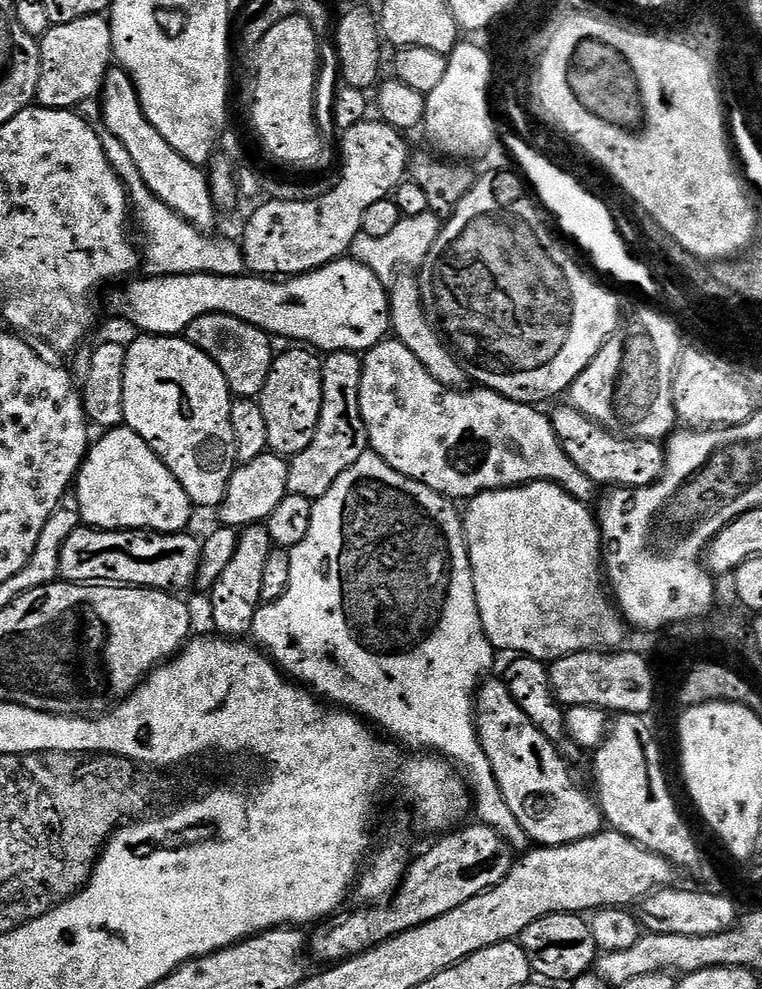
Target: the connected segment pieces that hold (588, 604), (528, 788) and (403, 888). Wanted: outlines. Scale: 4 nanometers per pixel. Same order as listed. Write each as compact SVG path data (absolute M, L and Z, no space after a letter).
M539 480L533 484L517 484L514 488L491 488L489 492L479 492L471 497L463 509L464 536L468 540L468 557L474 578L474 594L478 602L478 614L482 618L482 626L486 630L486 638L493 649L508 654L533 656L536 660L551 662L560 656L569 656L575 652L591 652L593 650L616 650L624 640L626 621L616 607L609 589L606 587L606 576L602 571L602 545L600 543L600 526L596 522L593 509L585 501L571 496L564 488Z
M488 678L481 683L476 696L476 733L480 739L482 750L486 750L486 758L490 758L490 766L494 770L494 778L498 778L498 786L502 790L502 798L506 798L506 806L510 806L514 818L522 826L533 845L553 848L570 842L578 842L582 838L590 838L605 827L606 821L599 803L591 795L580 789L576 776L572 773L573 765L565 760L559 747L553 744L524 711L514 702L510 690L503 679Z
M472 822L469 828L459 828L441 835L437 839L441 840L433 848L426 849L417 860L415 857L409 863L404 881L387 902L380 902L375 906L360 906L364 908L357 912L345 911L321 923L315 929L316 934L310 938L311 959L316 959L320 966L340 964L351 956L377 948L382 942L414 926L422 926L434 918L442 918L442 914L462 906L462 902L470 902L470 898L498 886L512 869L512 845L489 824Z

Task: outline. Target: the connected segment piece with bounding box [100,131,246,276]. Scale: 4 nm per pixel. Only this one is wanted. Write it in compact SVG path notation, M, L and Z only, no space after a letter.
M106 131L100 132L100 141L106 150L106 158L114 166L128 189L130 212L134 217L134 224L140 227L144 235L144 248L142 244L142 256L146 261L147 271L153 276L185 276L186 274L214 274L215 276L243 276L244 249L239 243L232 240L219 240L207 231L194 227L186 222L174 210L170 210L158 199L151 190L142 182L142 174L138 174L138 166L134 166L134 158L130 158L130 150L114 138L114 134Z

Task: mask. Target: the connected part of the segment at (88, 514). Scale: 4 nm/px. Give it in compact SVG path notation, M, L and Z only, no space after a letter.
M130 427L107 429L100 441L89 447L80 473L74 481L74 493L78 500L83 523L89 528L102 528L106 532L147 530L149 532L183 532L192 520L194 505L182 486L170 474L170 470L158 458L158 454Z

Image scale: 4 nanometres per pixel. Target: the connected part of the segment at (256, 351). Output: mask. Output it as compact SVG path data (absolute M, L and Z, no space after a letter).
M202 314L202 318L194 318L194 322L190 322L186 339L202 350L202 354L206 354L218 370L222 370L222 378L226 378L233 397L259 397L266 386L266 378L270 378L270 366L274 359L274 340L269 333L258 326L250 326L250 322L242 322L242 318L230 318L230 314Z

